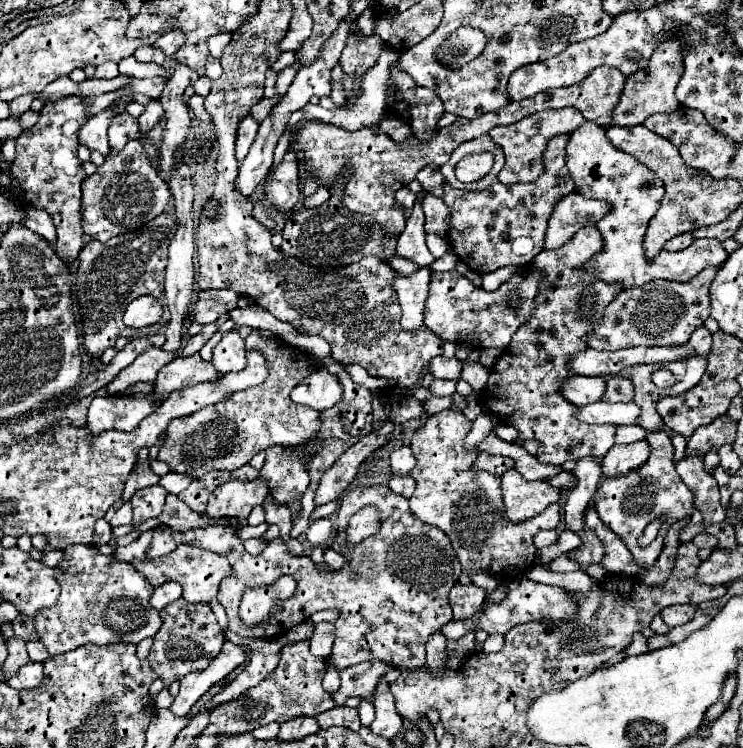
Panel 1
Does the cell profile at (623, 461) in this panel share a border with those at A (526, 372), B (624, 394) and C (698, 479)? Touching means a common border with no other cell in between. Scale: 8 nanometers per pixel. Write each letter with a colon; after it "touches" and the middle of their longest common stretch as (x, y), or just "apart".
A: touches (608, 449)
B: apart
C: apart

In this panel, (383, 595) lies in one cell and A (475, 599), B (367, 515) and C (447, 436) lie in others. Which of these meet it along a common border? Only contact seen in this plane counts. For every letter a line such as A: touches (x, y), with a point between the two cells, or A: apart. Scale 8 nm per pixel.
A: touches (449, 602)
B: touches (368, 535)
C: touches (451, 545)

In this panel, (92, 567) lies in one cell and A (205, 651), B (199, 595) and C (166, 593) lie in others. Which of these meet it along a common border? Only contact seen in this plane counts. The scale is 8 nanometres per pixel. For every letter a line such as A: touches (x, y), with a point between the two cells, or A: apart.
A: touches (161, 625)
B: touches (144, 576)
C: touches (151, 604)

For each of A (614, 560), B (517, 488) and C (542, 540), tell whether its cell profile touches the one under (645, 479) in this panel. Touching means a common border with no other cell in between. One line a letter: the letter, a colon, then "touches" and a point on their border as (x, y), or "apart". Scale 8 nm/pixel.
A: touches (617, 535)
B: apart
C: apart

